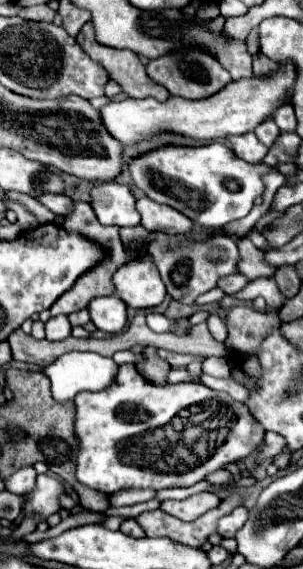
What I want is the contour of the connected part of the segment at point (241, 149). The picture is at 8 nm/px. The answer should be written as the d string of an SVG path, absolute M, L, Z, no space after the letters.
M246 133L246 135L238 135L238 137L230 137L230 147L232 151L248 161L248 163L260 163L264 159L264 155L268 153L268 149L256 139L254 133Z

